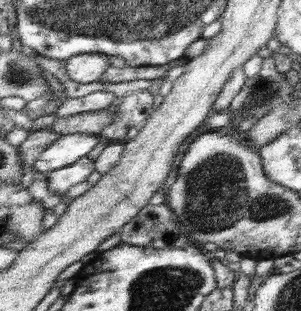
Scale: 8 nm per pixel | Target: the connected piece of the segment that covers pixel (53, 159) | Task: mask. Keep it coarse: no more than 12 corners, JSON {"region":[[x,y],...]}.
{"region":[[60,135],[38,155],[32,169],[43,174],[86,157],[97,135]]}

